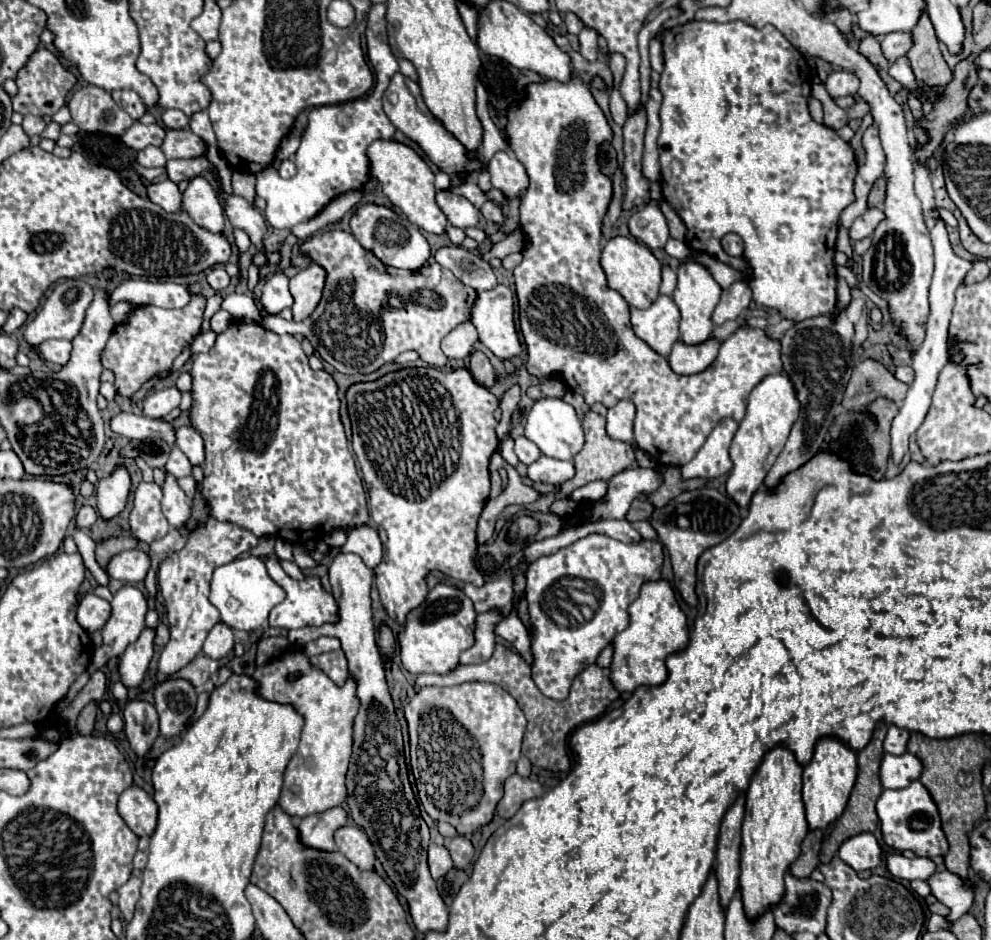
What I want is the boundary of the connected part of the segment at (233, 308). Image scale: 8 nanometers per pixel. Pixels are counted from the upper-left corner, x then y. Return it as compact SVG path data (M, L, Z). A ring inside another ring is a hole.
M229 294L229 296L225 296L221 308L227 310L235 320L241 320L241 322L259 324L263 318L255 304L253 294Z

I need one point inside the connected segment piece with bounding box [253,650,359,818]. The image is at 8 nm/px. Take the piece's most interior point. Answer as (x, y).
(319, 766)

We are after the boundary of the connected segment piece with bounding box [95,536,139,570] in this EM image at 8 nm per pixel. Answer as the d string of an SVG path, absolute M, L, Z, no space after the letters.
M127 536L127 538L109 538L101 544L97 544L97 550L95 550L95 558L97 558L97 564L107 570L107 564L111 562L111 558L123 550L133 550L137 548L139 540L133 538L133 536Z

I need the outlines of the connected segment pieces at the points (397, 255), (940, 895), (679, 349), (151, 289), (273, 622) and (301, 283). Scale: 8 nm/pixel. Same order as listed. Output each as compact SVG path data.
M363 204L351 216L349 226L351 226L351 234L355 236L355 240L365 250L373 252L383 262L385 268L403 268L403 270L419 272L431 256L431 248L429 248L425 236L419 232L419 228L385 206Z
M947 870L935 872L925 882L929 884L931 894L951 910L949 916L945 918L947 922L959 920L971 908L971 904L973 904L971 882L963 882L963 880L959 880L959 876L951 874Z
M711 336L701 344L685 344L677 340L669 354L669 364L677 374L697 374L703 372L717 356L721 342Z
M129 279L111 292L111 304L129 300L137 306L153 304L163 308L183 308L189 302L191 292L170 280Z
M269 556L265 558L265 566L267 566L267 574L287 592L285 602L277 604L271 614L269 614L269 626L279 626L285 630L291 628L303 628L303 626L323 626L323 624L333 624L339 620L339 608L335 598L325 592L325 588L321 586L321 578L303 578L303 580L293 580L285 574L285 570L279 564L277 556Z
M311 264L309 268L301 270L297 276L291 278L289 290L295 298L295 304L291 310L297 322L311 316L313 310L317 308L325 288L325 278L327 278L327 272L319 264Z

